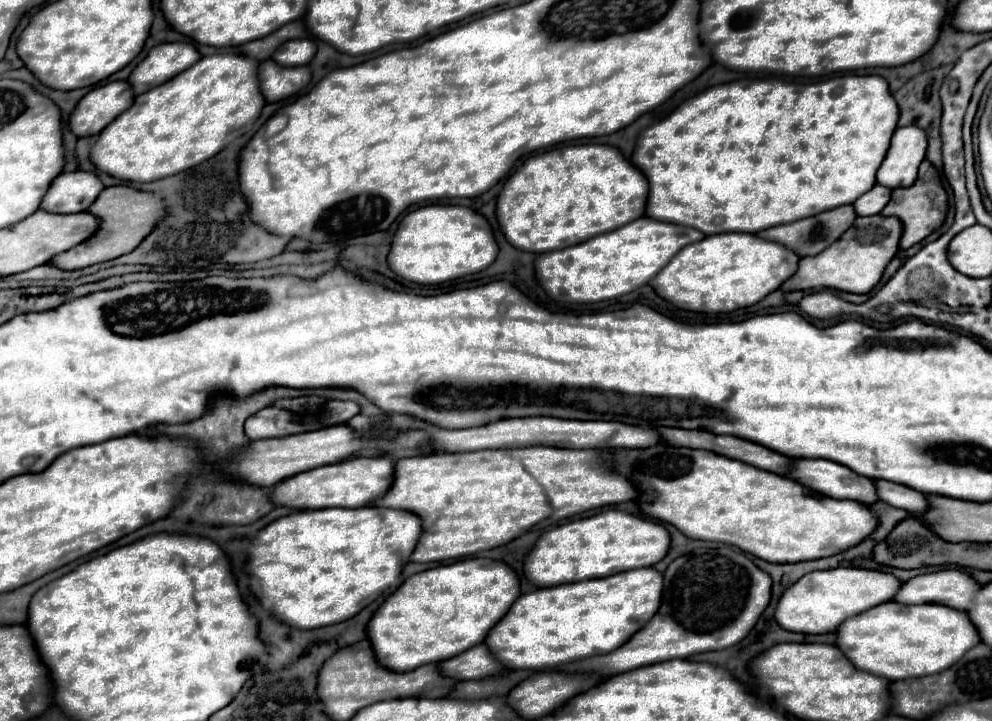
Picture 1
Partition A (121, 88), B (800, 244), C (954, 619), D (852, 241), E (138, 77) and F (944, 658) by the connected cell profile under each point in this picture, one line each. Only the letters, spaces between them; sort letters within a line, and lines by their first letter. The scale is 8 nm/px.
A
B
C F
D
E

